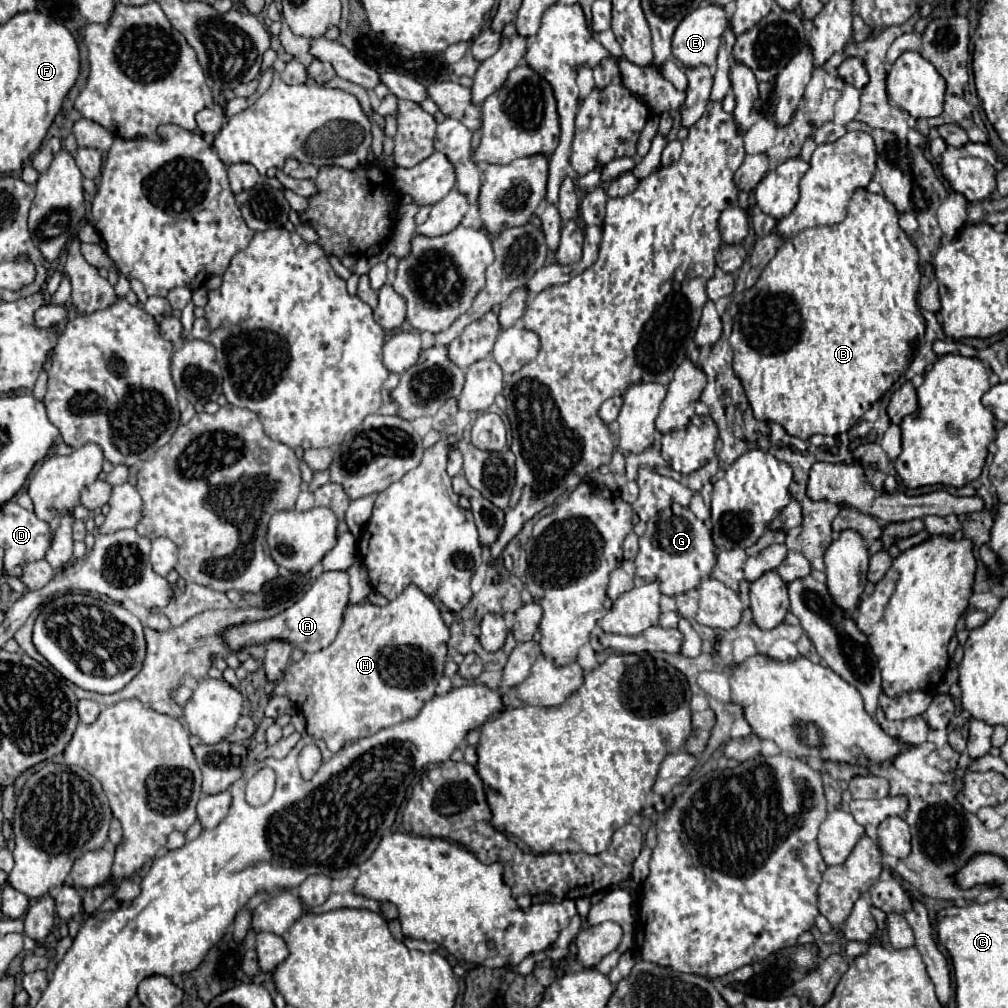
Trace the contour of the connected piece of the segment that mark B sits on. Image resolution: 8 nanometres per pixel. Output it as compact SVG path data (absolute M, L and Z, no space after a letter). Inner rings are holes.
M857 189L853 193L849 207L847 207L847 217L841 223L829 225L829 227L805 229L797 237L785 241L779 247L777 255L763 269L755 287L751 289L753 295L745 297L739 313L735 315L733 333L729 339L729 345L733 349L733 369L735 369L735 375L741 379L741 385L747 393L753 415L761 421L779 423L789 435L799 437L799 439L807 439L817 433L819 435L839 435L839 433L849 431L863 417L863 413L875 401L879 401L893 387L893 383L907 371L905 367L911 363L918 338L925 334L925 319L917 305L919 277L921 277L921 273L919 273L917 249L911 243L911 239L905 235L905 231L899 227L897 209L883 195L869 193L867 189Z

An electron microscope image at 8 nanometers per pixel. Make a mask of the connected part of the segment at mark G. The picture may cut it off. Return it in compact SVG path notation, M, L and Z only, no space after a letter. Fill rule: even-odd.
M677 503L647 521L647 531L643 537L639 537L639 545L641 549L635 559L635 573L645 581L659 579L663 595L679 595L695 589L699 581L709 577L711 569L715 567L715 545L711 531L687 507Z

